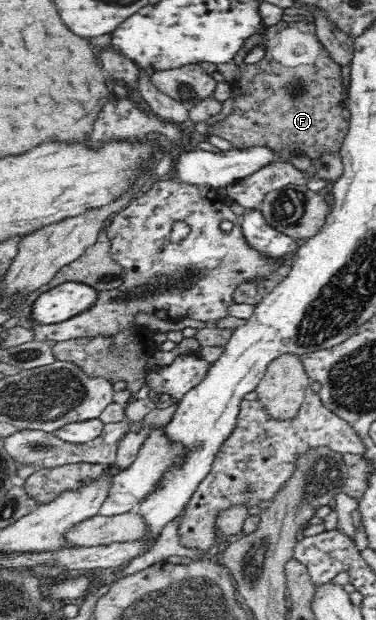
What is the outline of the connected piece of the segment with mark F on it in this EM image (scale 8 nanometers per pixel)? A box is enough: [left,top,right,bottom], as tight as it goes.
[209,20,350,160]

